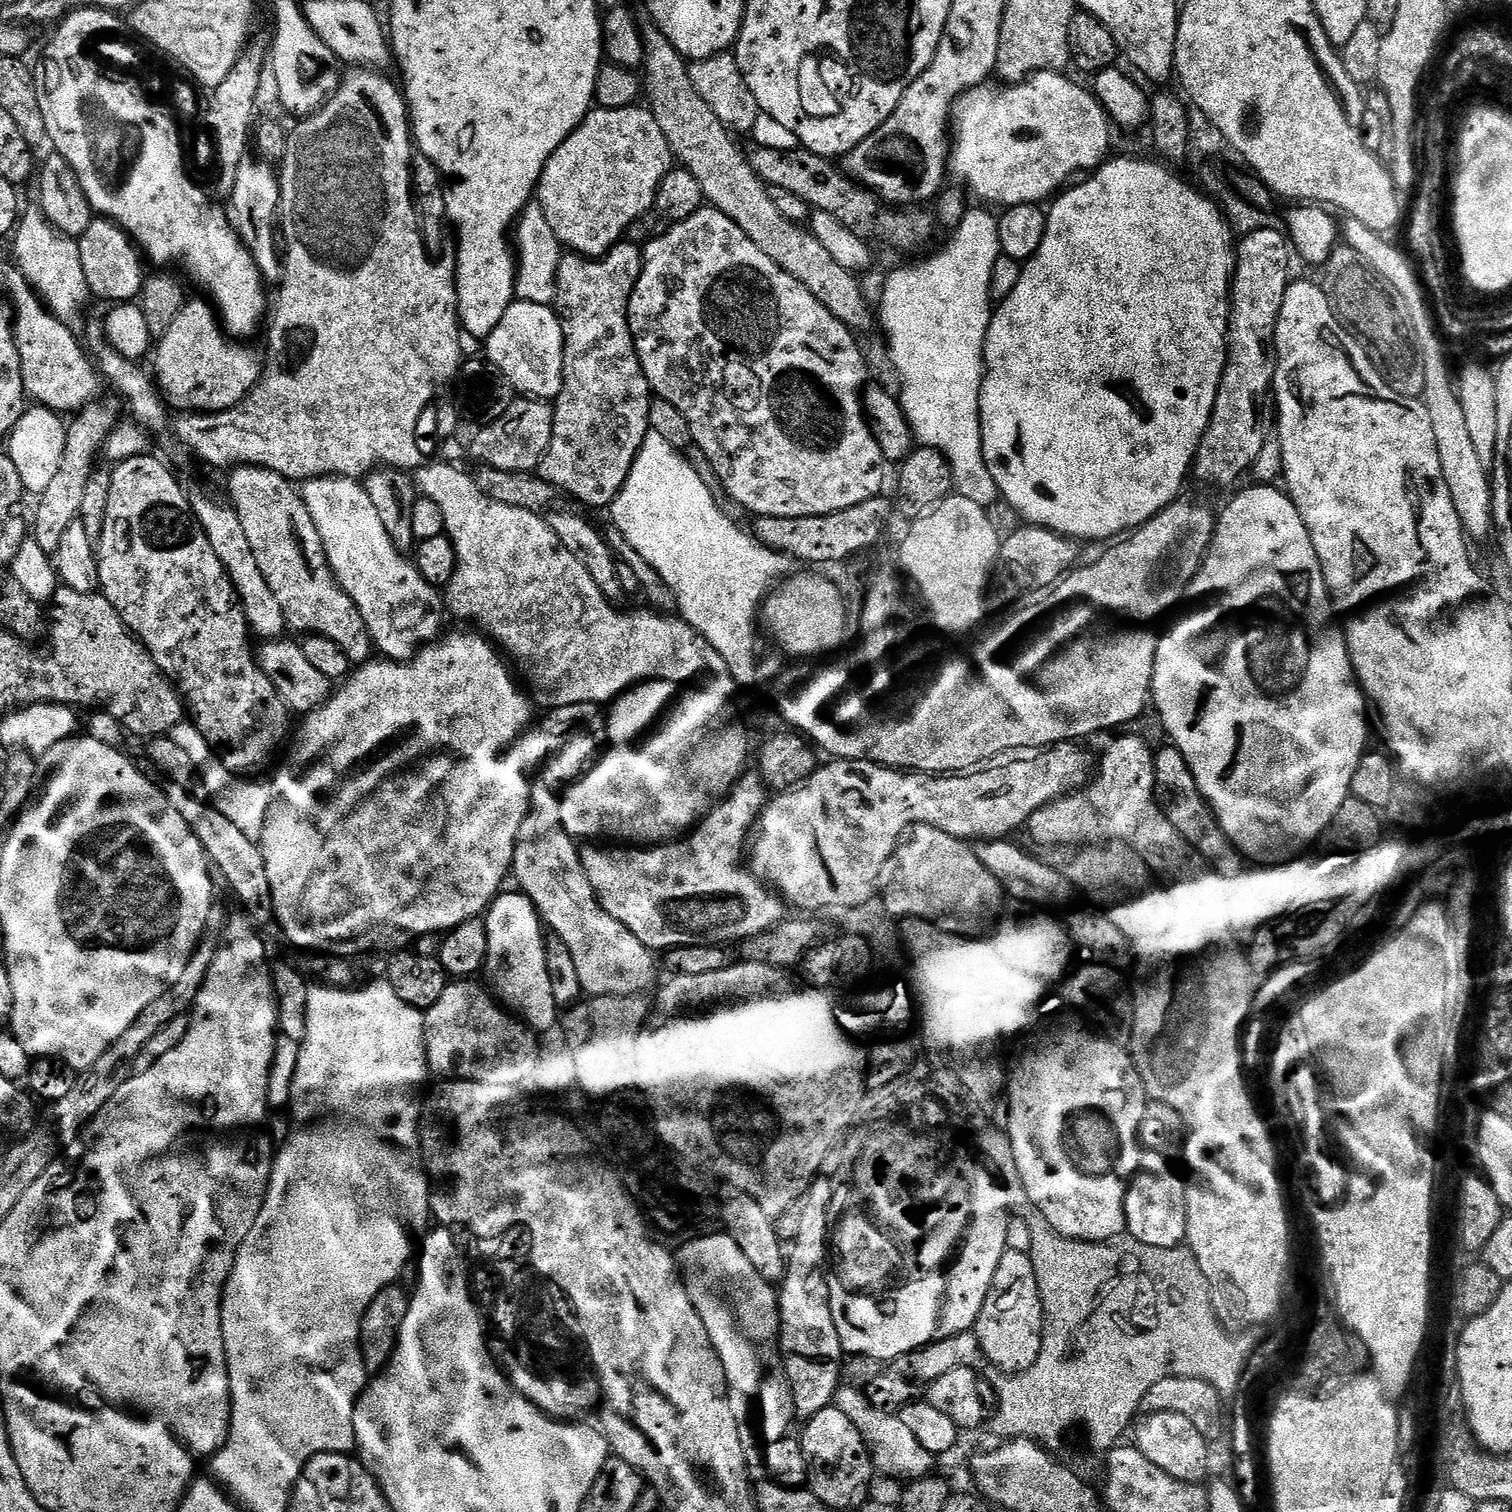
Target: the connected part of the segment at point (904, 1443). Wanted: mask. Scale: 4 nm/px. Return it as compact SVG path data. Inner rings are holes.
M841 1386L836 1392L834 1406L838 1410L842 1410L842 1414L846 1414L846 1418L850 1418L850 1422L854 1422L854 1426L858 1426L868 1447L868 1453L872 1455L873 1469L879 1475L881 1472L884 1476L893 1476L894 1479L900 1480L899 1482L911 1482L920 1480L923 1476L933 1475L934 1453L926 1450L926 1446L922 1446L922 1442L918 1442L918 1438L914 1438L914 1434L908 1429L906 1422L902 1422L902 1418L895 1411L874 1406L863 1387Z

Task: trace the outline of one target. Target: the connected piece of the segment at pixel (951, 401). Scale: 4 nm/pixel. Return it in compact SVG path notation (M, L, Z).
M984 206L969 207L962 222L951 233L952 241L937 256L887 273L885 292L878 303L878 324L888 335L888 352L900 375L898 399L908 425L912 427L915 443L934 448L948 459L955 495L992 506L995 500L1001 499L1001 494L994 482L994 474L990 474L990 466L986 466L982 450L980 391L985 373L984 343L994 311L990 274L994 274L994 262L998 262L1002 253L998 236L1000 221L987 211L991 212Z

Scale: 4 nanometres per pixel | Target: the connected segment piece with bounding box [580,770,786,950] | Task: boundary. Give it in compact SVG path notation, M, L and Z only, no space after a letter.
M748 770L737 780L736 785L728 792L723 800L713 807L712 811L695 825L683 838L677 838L671 842L665 842L655 846L612 846L616 848L580 848L580 861L584 867L586 878L590 878L590 886L594 886L596 897L600 899L600 904L610 914L610 918L618 918L638 942L642 942L649 950L667 950L678 946L698 946L699 944L723 944L725 946L735 945L741 940L750 938L754 934L762 934L770 930L776 924L781 924L786 918L786 904L783 899L761 877L752 871L751 867L746 866L746 845L753 835L754 829L760 819L760 813L764 810L766 803L766 785L760 779L759 771Z

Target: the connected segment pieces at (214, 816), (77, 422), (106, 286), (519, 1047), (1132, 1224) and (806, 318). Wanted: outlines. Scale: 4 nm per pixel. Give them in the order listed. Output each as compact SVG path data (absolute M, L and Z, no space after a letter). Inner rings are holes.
M165 783L163 790L170 806L178 810L180 817L186 821L186 826L190 826L194 838L198 838L198 842L204 847L204 855L208 857L211 867L215 869L218 876L220 871L220 876L228 883L229 890L240 899L247 919L251 920L265 937L277 935L278 925L276 912L272 909L270 877L266 875L266 858L262 854L259 843L246 838L245 833L234 826L221 811L214 808L207 799L199 800L198 797L192 796L196 794L189 789L177 784Z
M97 398L85 408L80 409L71 417L65 434L65 452L62 454L61 466L58 474L51 480L50 486L44 493L38 496L40 505L36 508L36 517L30 520L31 535L49 554L59 550L62 534L69 529L70 524L78 519L82 506L83 493L86 490L86 482L92 476L96 456L101 455L108 435L116 429L121 419L120 408L112 400ZM120 416L120 417L119 417Z
M93 218L81 236L80 253L82 271L86 274L86 286L93 297L108 302L132 302L139 297L146 279L146 271L140 265L141 253L132 239L111 220Z
M472 978L453 979L438 1002L424 1012L424 1049L429 1069L448 1080L521 1086L537 1075L542 1055L537 1033L501 1007L483 983L476 982Z
M1176 1174L1167 1176L1137 1175L1128 1187L1124 1209L1128 1226L1127 1235L1146 1246L1179 1248L1188 1238L1188 1189Z
M705 206L690 218L673 223L667 232L648 240L643 245L644 268L632 291L628 303L628 325L642 370L648 384L659 399L670 402L686 414L695 447L700 447L702 455L708 459L710 467L716 471L722 487L736 504L741 504L753 517L777 516L778 518L802 518L834 514L864 502L872 496L881 495L884 484L886 461L874 434L864 417L862 389L869 379L868 364L860 349L857 337L851 328L846 327L802 282L798 282L782 266L778 266L726 214L717 208Z

